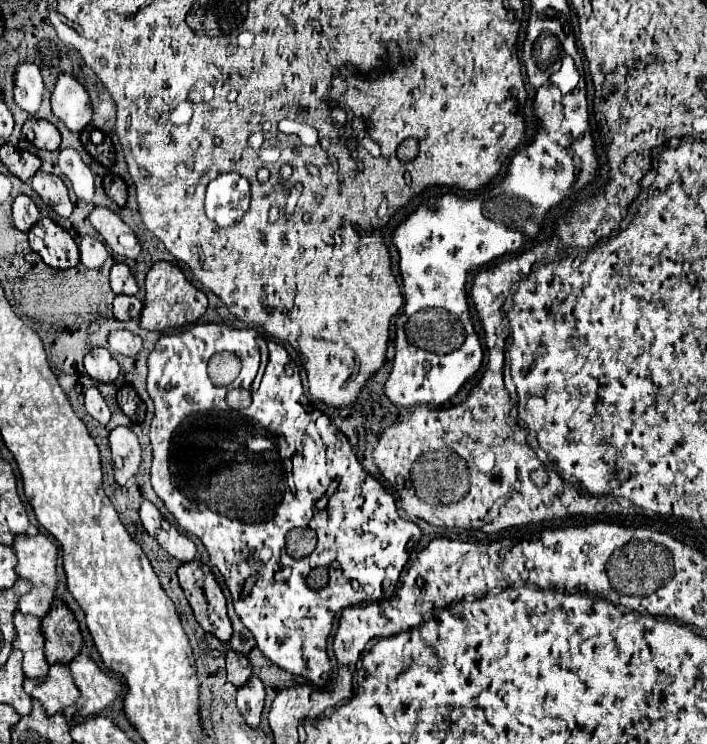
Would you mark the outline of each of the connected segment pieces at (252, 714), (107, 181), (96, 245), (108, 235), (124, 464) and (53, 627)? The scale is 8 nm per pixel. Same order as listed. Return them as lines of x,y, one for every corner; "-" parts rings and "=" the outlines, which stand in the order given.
253,674
247,684
237,688
237,708
241,710
245,722
251,728
259,726
261,712
263,712
263,702
265,702
265,686
263,682
=
107,174
103,178
103,188
105,188
107,196
111,196
117,202
117,206
123,206
127,202
127,186
119,176
=
85,236
79,242
79,252
81,252
81,264
87,268
99,268
107,260
107,250
103,242
99,242
93,236
=
97,206
97,208
93,208
93,212
89,214
89,222
91,222
91,226
103,236
103,240
111,246
111,250
113,250
115,254
121,254
121,256
125,256
125,258
135,258
135,256
139,254
139,250
141,250
139,244
133,246
133,248
123,248
123,246
119,244
119,236
121,236
121,234
129,234
131,228
129,228
113,210
109,210
109,208
105,208
105,206
=
117,426
109,432
109,446
111,446
111,456
113,456
115,482
123,486
139,470
141,446
133,430
127,426
=
55,600
51,612
43,618
43,636
49,664
67,666
83,648
79,624
73,612
61,600

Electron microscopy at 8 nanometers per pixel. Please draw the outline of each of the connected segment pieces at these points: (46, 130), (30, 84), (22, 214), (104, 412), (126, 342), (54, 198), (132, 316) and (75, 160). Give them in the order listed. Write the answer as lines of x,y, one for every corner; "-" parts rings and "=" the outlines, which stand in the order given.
29,118
23,124
23,134
33,146
43,150
57,150
61,144
61,134
57,126
53,126
49,120
43,118
=
21,62
15,72
15,102
19,108
27,110
29,114
35,114
41,106
43,96
43,80
37,64
=
19,194
15,200
13,200
13,224
15,228
19,228
21,232
29,232
29,228
41,218
39,214
39,208
35,206
35,202
25,196
25,194
=
89,388
85,392
85,408
87,412
101,424
107,424
109,418
111,418
111,412
109,412
109,406
105,402
105,398
101,396
101,392
97,388
=
115,330
109,334
109,350
123,356
135,356
141,350
141,338
129,330
=
39,170
31,178
31,186
55,214
59,214
63,218
71,216
73,202
69,200
69,190
67,190
67,186
63,184
63,180
59,176
=
115,296
113,314
117,320
137,320
141,314
141,302
135,296
=
61,148
59,150
59,158
57,158
57,166
61,168
61,172
71,182
77,198
83,198
83,200
89,202
93,198
93,192
95,192
93,172
81,160
81,156
73,148

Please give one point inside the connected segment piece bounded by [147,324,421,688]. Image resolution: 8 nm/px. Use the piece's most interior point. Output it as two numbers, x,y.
212,466

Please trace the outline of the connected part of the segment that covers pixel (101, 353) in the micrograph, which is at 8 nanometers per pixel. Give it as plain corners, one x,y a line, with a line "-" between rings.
93,348
85,356
85,370
93,380
101,384
111,384
119,376
119,364
107,348

